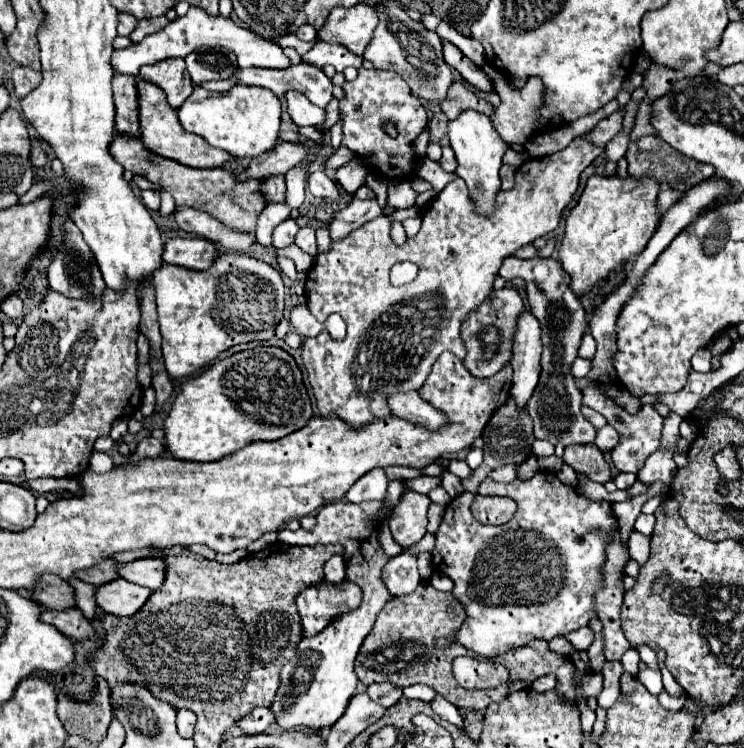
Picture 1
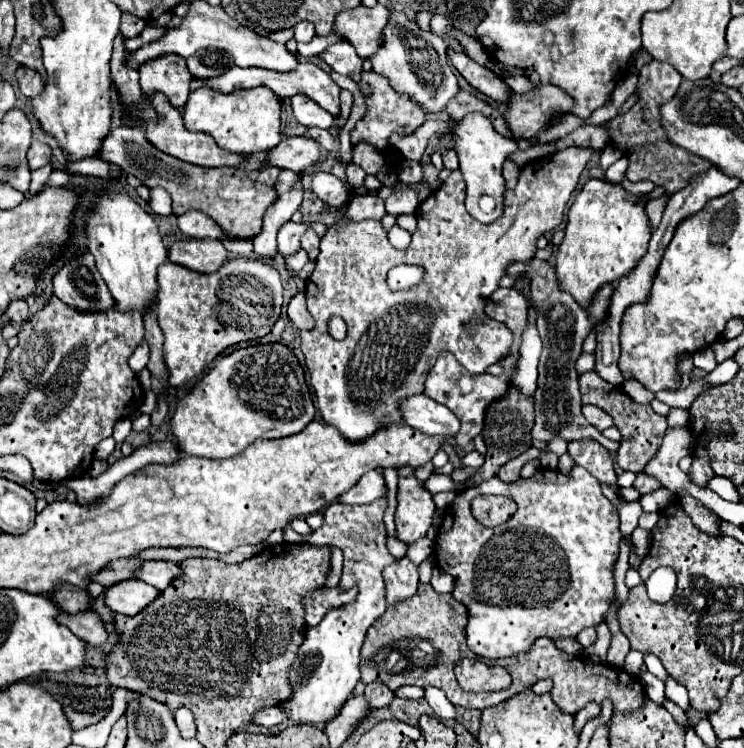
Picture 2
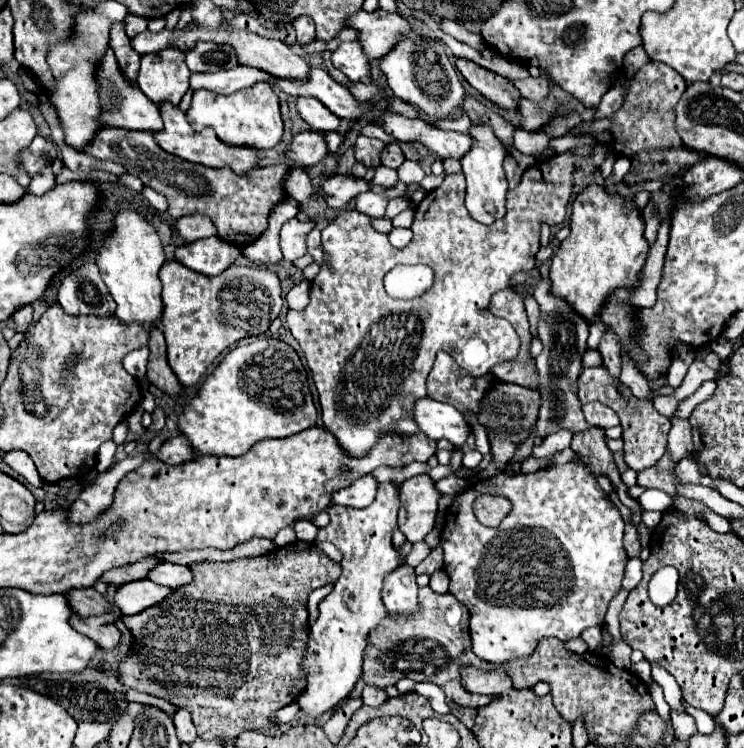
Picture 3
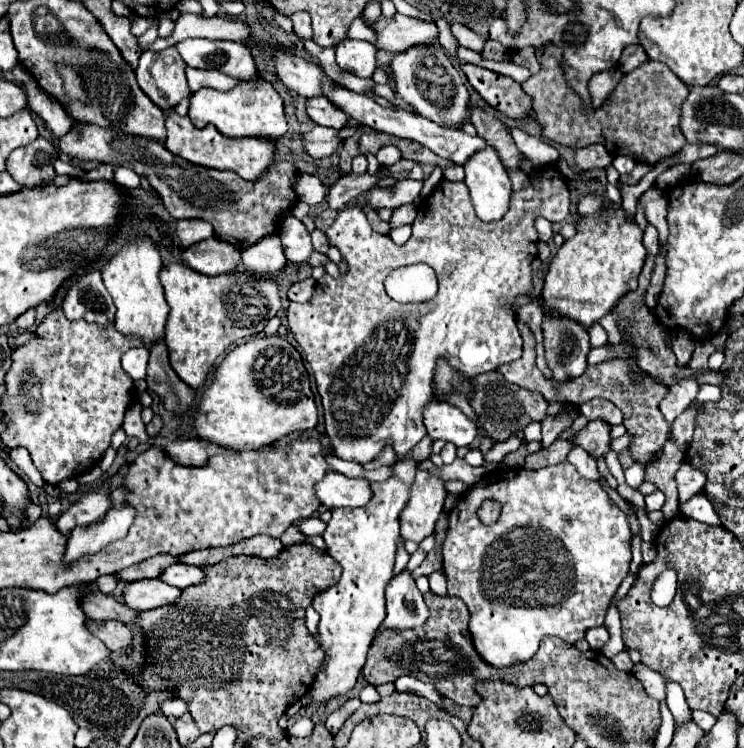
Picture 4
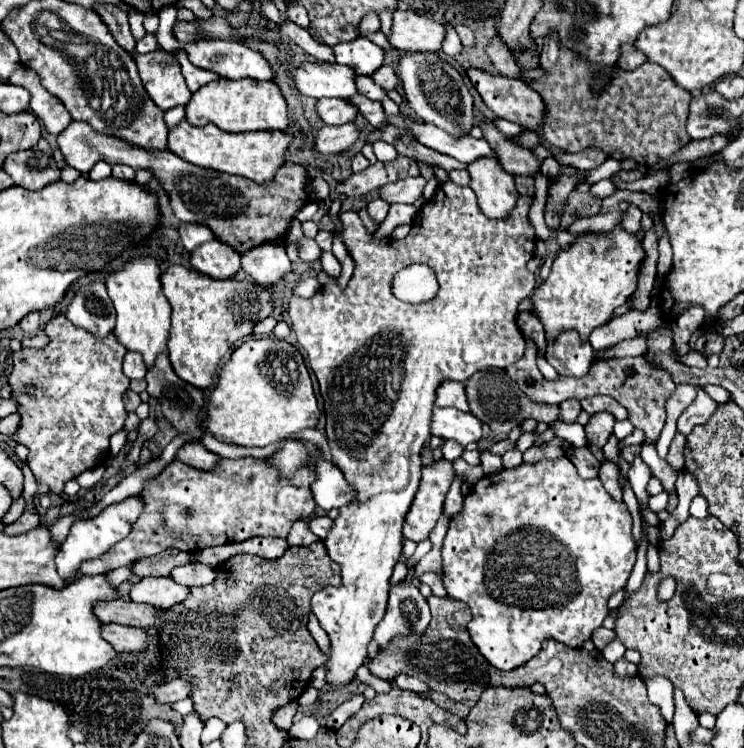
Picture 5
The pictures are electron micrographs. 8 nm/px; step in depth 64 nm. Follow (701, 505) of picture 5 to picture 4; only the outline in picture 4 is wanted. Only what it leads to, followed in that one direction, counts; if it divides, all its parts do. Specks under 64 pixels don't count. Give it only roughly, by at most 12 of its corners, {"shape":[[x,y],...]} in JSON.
{"shape":[[706,496],[680,504],[680,514],[710,526],[722,526]]}

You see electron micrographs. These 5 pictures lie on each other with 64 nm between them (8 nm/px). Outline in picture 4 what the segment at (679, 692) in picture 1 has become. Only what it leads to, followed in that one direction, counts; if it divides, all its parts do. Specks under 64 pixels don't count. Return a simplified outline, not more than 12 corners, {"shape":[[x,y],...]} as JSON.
{"shape":[[692,710],[692,720],[702,728],[710,730],[716,718],[702,710]]}

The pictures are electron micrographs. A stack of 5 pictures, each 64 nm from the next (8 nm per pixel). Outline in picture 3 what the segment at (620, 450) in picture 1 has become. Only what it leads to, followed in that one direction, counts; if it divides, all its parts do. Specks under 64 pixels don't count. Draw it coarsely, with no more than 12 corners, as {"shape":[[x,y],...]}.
{"shape":[[602,368],[578,378],[582,404],[622,426],[624,462],[640,472],[664,454],[670,418]]}

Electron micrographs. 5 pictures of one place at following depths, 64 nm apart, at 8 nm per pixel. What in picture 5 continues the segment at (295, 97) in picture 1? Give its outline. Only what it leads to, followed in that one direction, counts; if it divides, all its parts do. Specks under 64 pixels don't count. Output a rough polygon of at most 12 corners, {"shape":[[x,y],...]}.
{"shape":[[320,98],[316,114],[324,124],[352,122],[356,108],[342,98]]}

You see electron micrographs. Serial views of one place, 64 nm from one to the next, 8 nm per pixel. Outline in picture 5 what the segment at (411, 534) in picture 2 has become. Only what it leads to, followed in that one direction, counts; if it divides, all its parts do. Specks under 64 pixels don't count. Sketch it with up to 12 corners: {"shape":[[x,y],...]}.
{"shape":[[452,462],[422,468],[402,528],[420,542],[436,526],[452,480]]}

